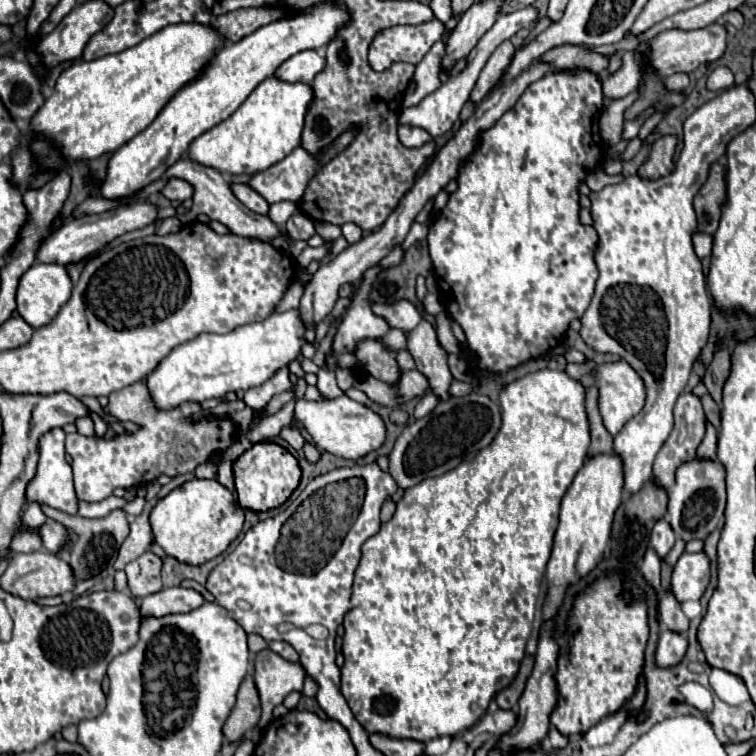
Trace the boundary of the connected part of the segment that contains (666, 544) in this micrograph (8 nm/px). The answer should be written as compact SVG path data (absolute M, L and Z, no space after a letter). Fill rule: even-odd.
M660 520L660 524L654 524L650 544L658 554L658 558L664 558L670 552L670 548L674 546L674 532L666 520Z

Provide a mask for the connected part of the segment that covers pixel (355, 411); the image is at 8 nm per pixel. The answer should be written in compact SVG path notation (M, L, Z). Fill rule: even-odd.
M346 394L332 398L332 400L324 400L324 402L308 402L308 400L300 398L300 400L296 400L294 418L312 436L312 440L316 442L316 446L320 450L326 450L340 458L350 458L350 460L362 458L370 450L380 448L386 438L386 426L382 422L382 418L372 408L366 408L366 406L350 400Z

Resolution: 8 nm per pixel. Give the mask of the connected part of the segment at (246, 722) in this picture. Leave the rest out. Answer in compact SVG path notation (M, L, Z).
M252 672L246 680L242 680L236 704L222 728L228 742L240 742L244 734L256 728L260 720L260 698L256 696L256 686L252 684Z

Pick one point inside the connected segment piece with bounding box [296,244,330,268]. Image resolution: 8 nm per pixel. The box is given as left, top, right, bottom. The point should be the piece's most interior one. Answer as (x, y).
(308, 254)

